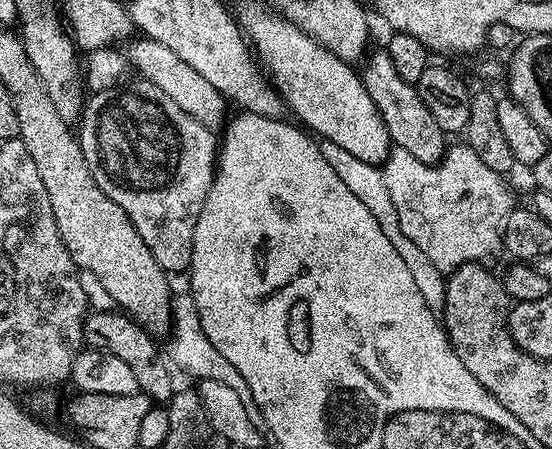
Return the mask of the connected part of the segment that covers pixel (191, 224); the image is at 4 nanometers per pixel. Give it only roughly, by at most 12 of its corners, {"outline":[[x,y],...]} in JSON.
{"outline":[[145,80],[95,91],[94,184],[166,272],[192,265],[218,138]]}

